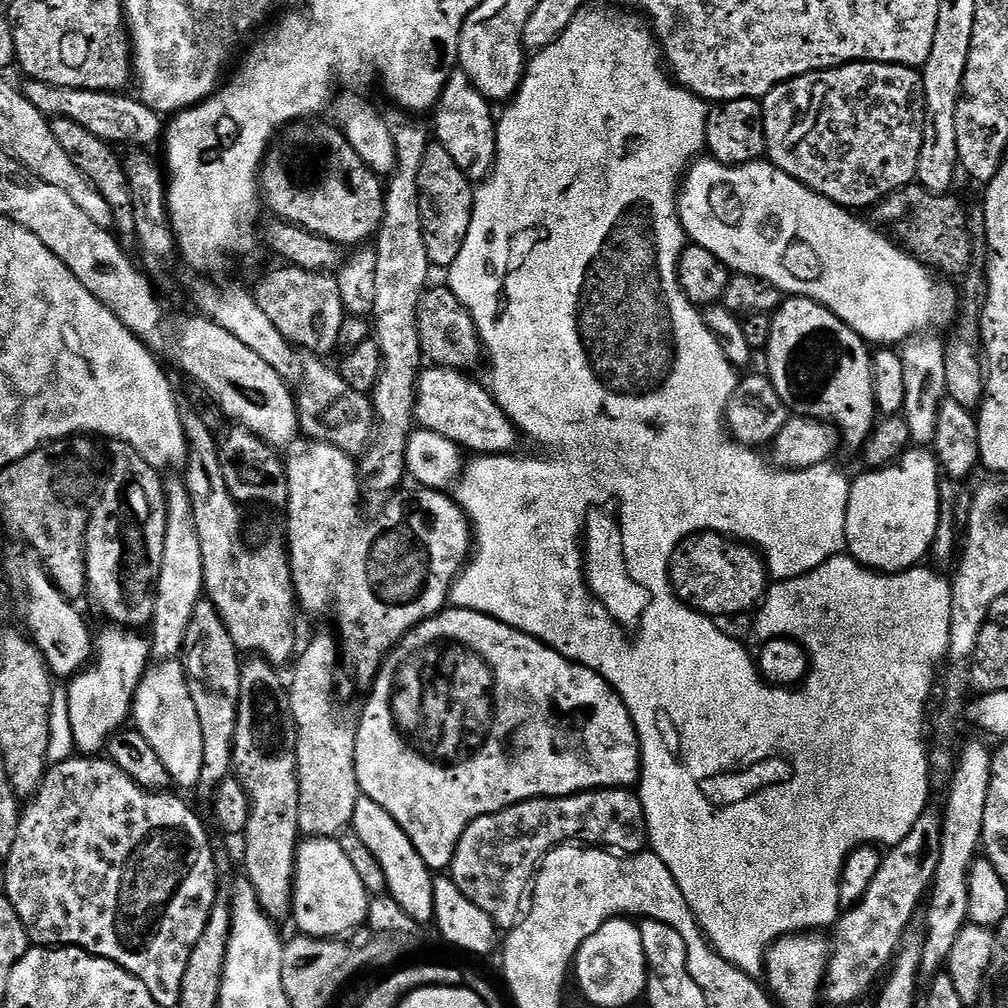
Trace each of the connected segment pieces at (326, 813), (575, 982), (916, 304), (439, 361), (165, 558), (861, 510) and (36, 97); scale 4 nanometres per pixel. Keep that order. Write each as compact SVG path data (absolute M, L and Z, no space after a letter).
M318 636L303 652L304 649L295 661L296 673L288 692L288 705L296 724L298 826L308 838L336 838L351 825L354 806L358 806L362 795L356 773L356 724L340 716L336 708L332 668L337 641Z
M622 912L604 924L604 930L574 958L570 966L564 966L562 980L556 994L556 1004L622 1004L632 1000L642 984L654 978L650 972L650 958L644 942L646 924L672 924L652 914Z
M700 158L689 167L682 180L682 187L678 192L678 211L680 221L684 227L685 237L691 243L710 250L733 273L742 276L752 276L756 280L766 280L774 285L785 297L805 296L807 300L815 300L824 308L830 309L835 316L846 326L850 326L869 345L872 346L900 346L912 339L913 336L923 333L927 324L937 324L944 328L953 323L958 316L958 292L951 288L943 279L938 278L937 273L926 264L921 264L911 252L905 252L903 247L895 239L889 238L879 227L873 226L867 219L855 220L853 213L840 204L830 202L824 196L820 196L814 190L802 186L790 174L786 174L781 168L775 168L771 162L757 162L755 164L720 164L711 158Z
M429 287L420 299L418 306L418 338L420 351L428 356L438 368L468 370L482 360L482 345L474 318L462 306L462 302L453 294L451 287Z
M176 478L165 481L164 497L167 498L166 538L163 540L162 571L156 587L155 612L150 625L150 652L158 662L175 659L183 653L194 606L204 594L201 543L194 526L192 496L185 482Z
M911 448L904 453L900 459L888 468L864 472L858 480L851 483L851 492L849 494L848 513L845 516L845 538L847 540L846 548L853 559L859 561L865 567L879 571L884 574L895 574L898 572L908 571L908 569L919 565L929 555L932 549L933 540L936 537L937 526L939 524L940 505L940 471L939 464L936 462L935 455L926 448Z
M25 79L22 85L22 93L35 108L47 118L55 118L58 116L70 118L74 122L78 122L80 126L85 126L86 130L90 130L95 137L100 137L111 144L119 144L118 142L126 142L135 147L150 148L152 144L158 144L164 134L163 117L153 111L152 108L146 107L144 102L138 98L126 98L124 94L114 92L95 92L94 90L86 90L85 88L55 88L53 84L47 84L41 80Z

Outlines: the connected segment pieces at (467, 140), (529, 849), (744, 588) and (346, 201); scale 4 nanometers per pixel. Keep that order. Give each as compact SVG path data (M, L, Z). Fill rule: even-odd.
M463 70L453 71L448 77L444 93L434 109L434 136L437 143L450 153L462 174L473 184L481 183L491 175L496 163L496 122L490 112L491 105L470 82Z
M606 788L577 792L575 796L524 800L501 812L479 816L456 844L450 879L474 906L493 920L497 929L511 930L521 919L522 905L540 861L553 848L577 842L584 846L601 844L605 849L624 854L645 851L648 823L639 795L626 788Z
M697 532L681 540L668 563L668 578L677 600L711 618L751 613L770 587L763 555L751 544L717 532Z
M316 122L287 125L264 157L258 177L263 203L283 223L305 228L341 246L363 245L380 231L385 185L351 148L339 127L312 123Z

